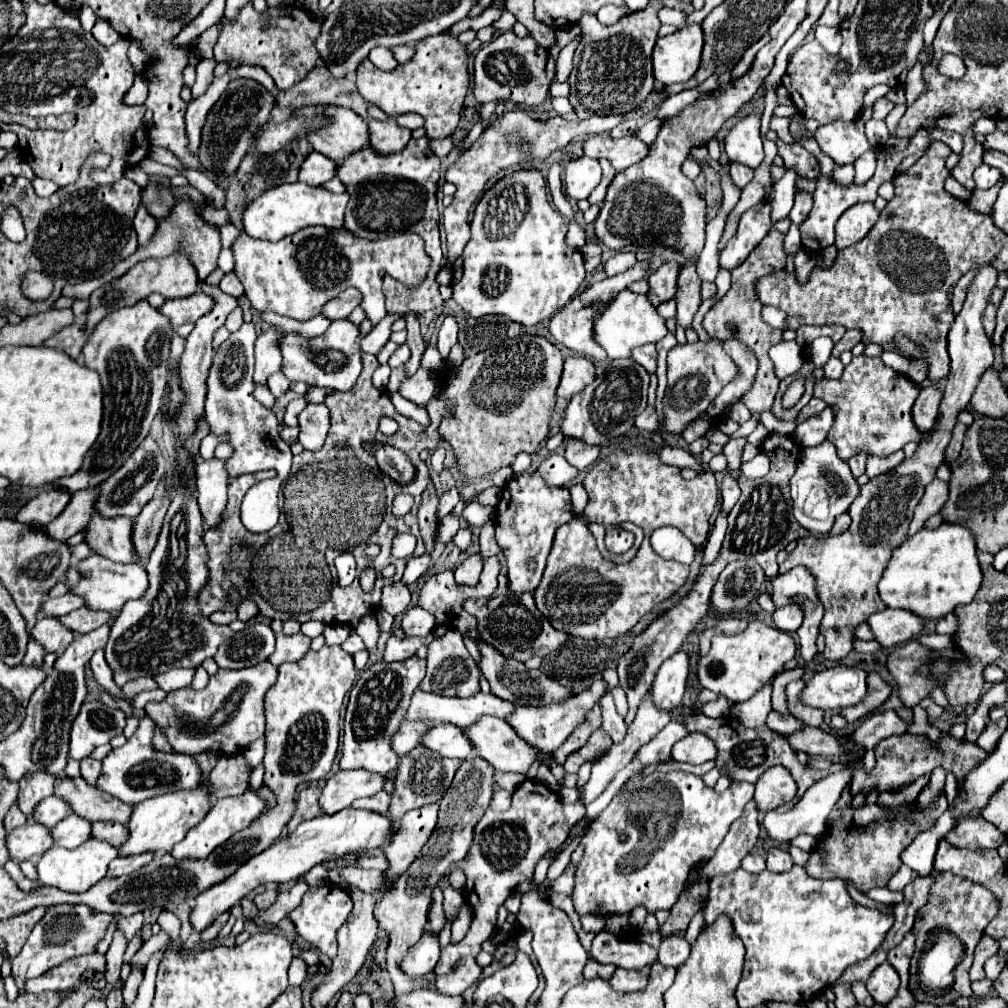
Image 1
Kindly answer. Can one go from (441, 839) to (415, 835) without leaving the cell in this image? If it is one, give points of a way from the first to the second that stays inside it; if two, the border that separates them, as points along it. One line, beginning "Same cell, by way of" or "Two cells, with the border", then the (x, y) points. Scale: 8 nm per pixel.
Two cells, with the border (394, 886), (398, 878), (406, 873), (410, 864), (420, 855), (428, 838), (433, 834), (434, 828), (437, 826), (438, 814), (440, 813), (439, 802)

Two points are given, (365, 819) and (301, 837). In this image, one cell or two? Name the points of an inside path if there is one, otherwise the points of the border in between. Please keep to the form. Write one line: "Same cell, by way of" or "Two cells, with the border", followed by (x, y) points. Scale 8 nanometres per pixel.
Same cell, by way of (350, 828), (310, 833)

